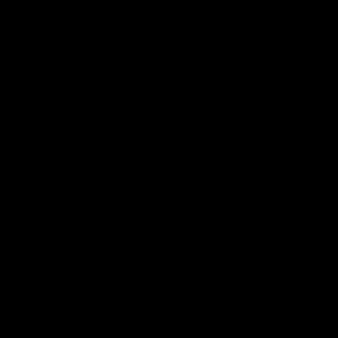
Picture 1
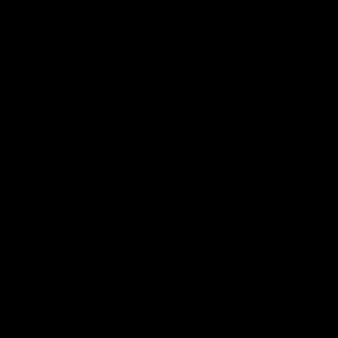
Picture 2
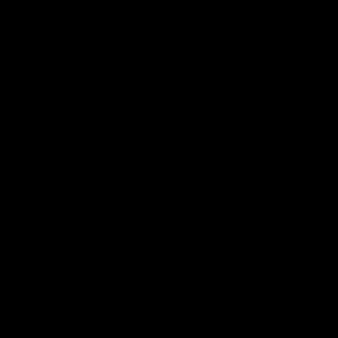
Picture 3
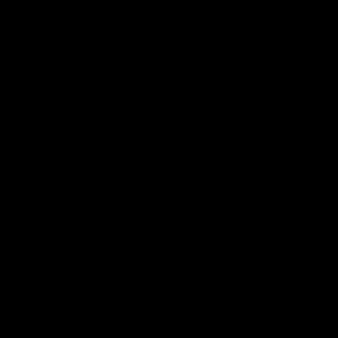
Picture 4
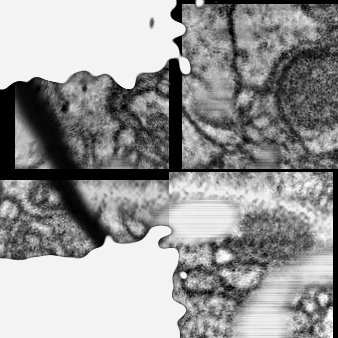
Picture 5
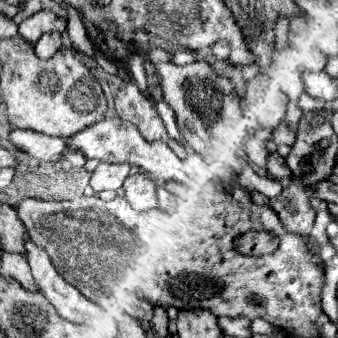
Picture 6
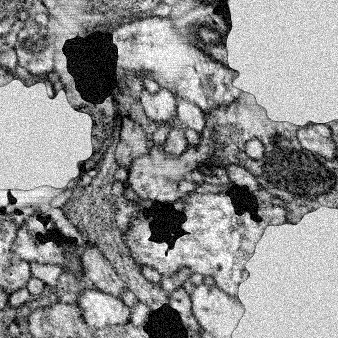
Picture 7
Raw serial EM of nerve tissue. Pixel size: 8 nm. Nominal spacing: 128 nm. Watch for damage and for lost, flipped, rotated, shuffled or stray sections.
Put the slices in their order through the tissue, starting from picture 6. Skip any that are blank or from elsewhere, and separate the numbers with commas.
6, 5, 7

